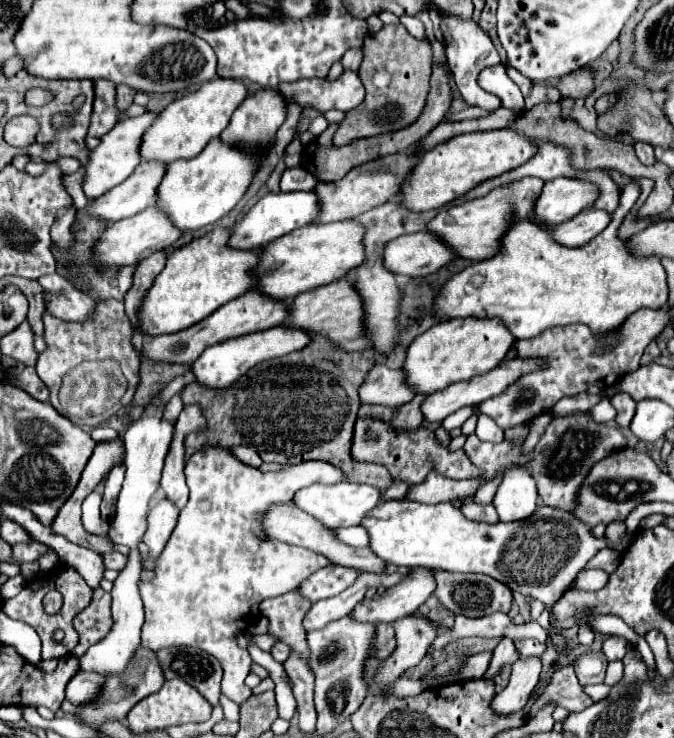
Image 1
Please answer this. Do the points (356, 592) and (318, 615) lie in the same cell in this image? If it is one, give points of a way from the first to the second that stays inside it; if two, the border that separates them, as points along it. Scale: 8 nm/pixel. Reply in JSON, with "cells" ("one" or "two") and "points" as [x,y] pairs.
{"cells":"one","points":[[340,607]]}

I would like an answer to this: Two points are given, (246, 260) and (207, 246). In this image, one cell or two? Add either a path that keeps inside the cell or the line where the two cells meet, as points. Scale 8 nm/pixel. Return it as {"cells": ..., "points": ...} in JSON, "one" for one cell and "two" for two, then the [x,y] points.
{"cells":"one","points":[[216,259]]}

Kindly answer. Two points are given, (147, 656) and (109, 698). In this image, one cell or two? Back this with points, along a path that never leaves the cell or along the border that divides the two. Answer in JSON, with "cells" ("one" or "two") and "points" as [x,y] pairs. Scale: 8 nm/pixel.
{"cells":"one","points":[[132,682]]}

